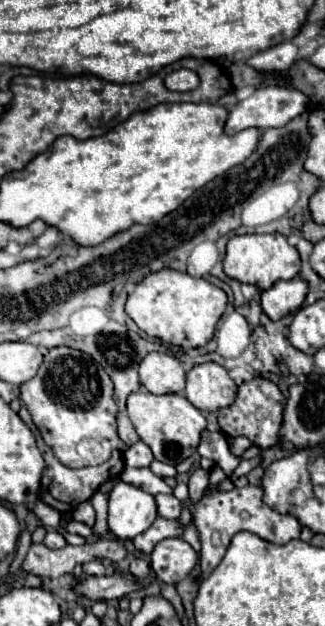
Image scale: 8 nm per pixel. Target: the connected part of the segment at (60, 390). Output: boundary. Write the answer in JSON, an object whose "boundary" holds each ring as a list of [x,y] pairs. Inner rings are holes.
{"boundary":[[[48,349],[36,377],[20,385],[20,399],[28,407],[44,443],[66,467],[100,465],[108,461],[112,449],[129,449],[116,433],[118,405],[112,397],[112,379],[90,355],[78,349]]]}

